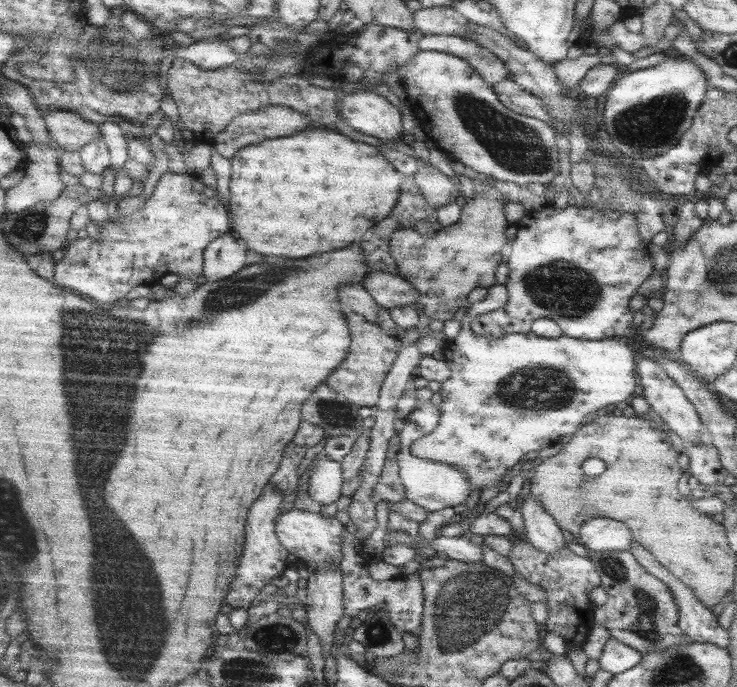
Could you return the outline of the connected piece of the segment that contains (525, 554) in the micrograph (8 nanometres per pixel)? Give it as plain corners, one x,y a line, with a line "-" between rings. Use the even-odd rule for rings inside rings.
519,542
515,544
513,554
509,556
511,562
515,564
517,572
521,576
525,576
525,580
529,584
543,584
545,592
547,592
547,606
551,610
549,622
545,624
545,632
555,632
561,634
567,642
567,650
577,650
583,646
589,630
591,630
591,606
589,606
589,598
587,592
599,584
599,574
595,570
595,564
589,558
579,558
575,554
571,554
567,548
549,556
545,552
535,550
531,544
527,542

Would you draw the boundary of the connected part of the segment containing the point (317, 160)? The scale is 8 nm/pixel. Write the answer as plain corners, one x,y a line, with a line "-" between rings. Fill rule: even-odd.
305,130
295,136
275,138
275,140
255,144
255,146
247,146
237,154
237,158
231,160
231,164
233,164
233,180
231,180
231,202
229,204
231,204
233,230
247,242
249,250
255,250
265,256
285,256
285,258
307,258
307,256
313,256
319,252
331,252
331,250
347,248
353,242
361,242
359,238
363,238
363,234
369,228
373,228
375,224
385,220
389,216
389,212
395,210
395,206
399,204
399,198
403,194
403,182
407,180
407,176
403,172
399,172
397,168
393,168
391,162
381,154
379,146
355,142
343,134
325,132
325,130

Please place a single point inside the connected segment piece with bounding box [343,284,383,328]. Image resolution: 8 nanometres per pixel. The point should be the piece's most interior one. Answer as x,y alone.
358,299

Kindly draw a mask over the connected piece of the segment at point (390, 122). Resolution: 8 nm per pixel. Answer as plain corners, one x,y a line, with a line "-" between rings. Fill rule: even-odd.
365,82
361,90
345,94
339,110
351,128
375,136
381,142
391,142
403,132
403,114
399,108
395,108
385,96
367,90

